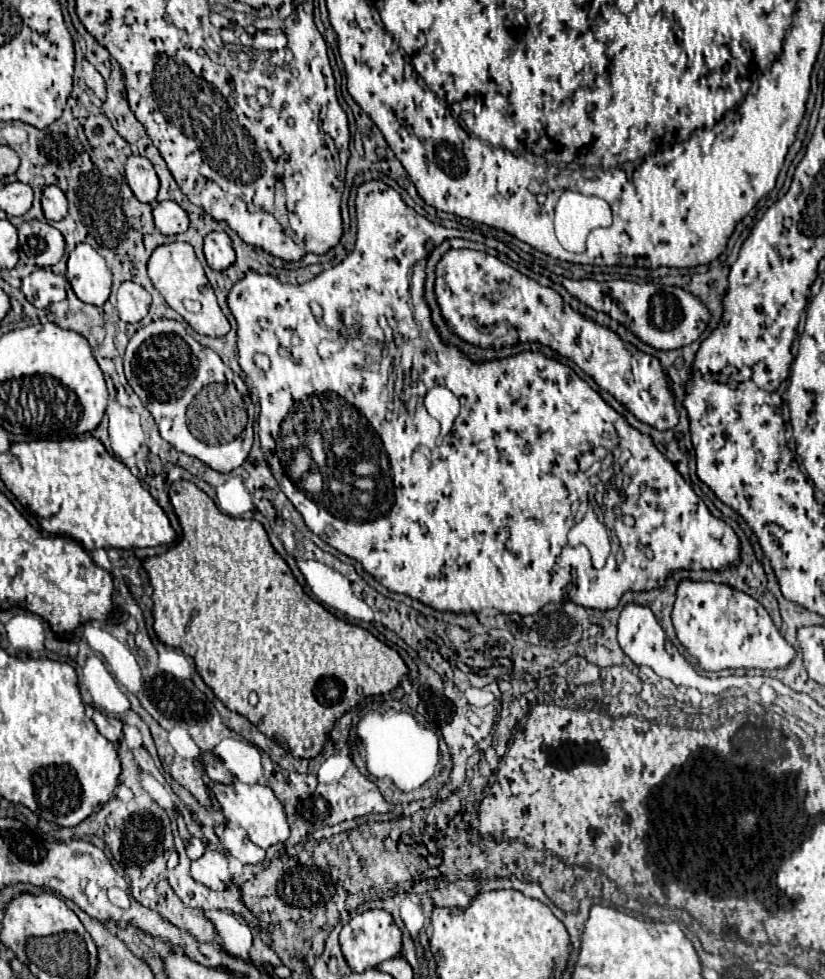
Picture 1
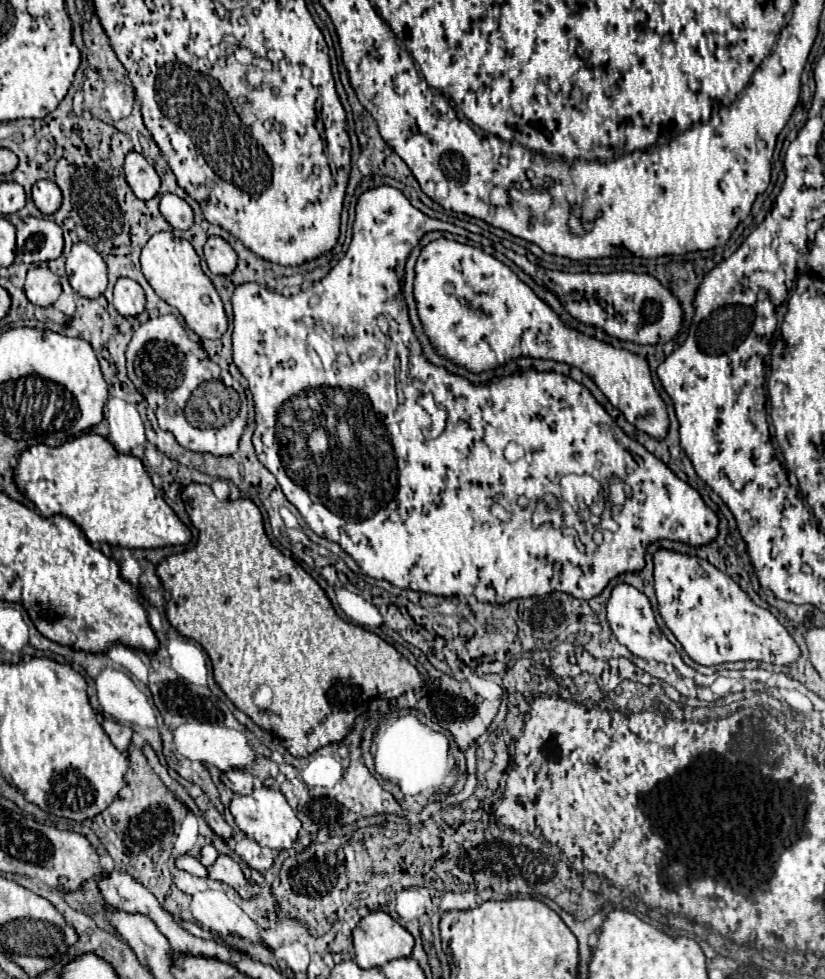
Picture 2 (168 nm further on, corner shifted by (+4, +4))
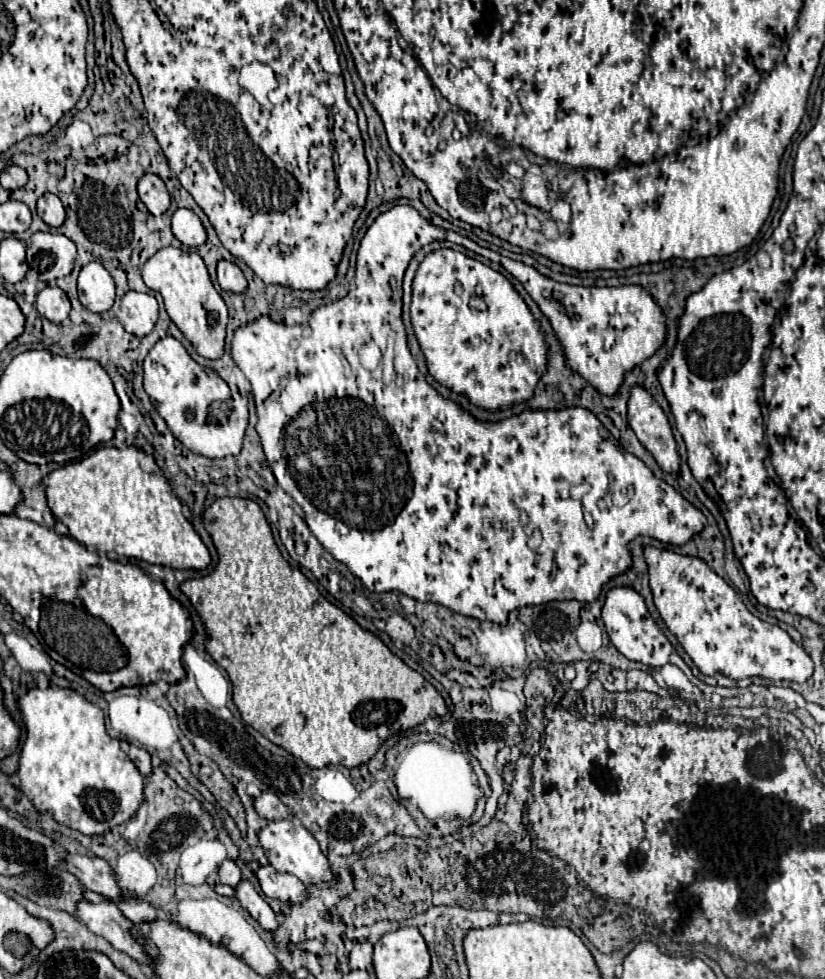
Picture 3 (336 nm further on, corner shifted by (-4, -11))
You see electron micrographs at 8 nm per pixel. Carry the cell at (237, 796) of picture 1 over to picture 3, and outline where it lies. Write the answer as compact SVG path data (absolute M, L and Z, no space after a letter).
M288 817L288 819L282 819L282 821L268 821L268 825L260 831L260 845L266 849L270 865L276 871L294 875L306 885L332 883L332 881L338 879L332 873L328 857L320 851L314 835L308 829L304 829L304 825L296 817Z

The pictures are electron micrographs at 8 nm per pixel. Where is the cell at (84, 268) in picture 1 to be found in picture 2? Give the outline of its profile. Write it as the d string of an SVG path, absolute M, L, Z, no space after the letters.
M74 244L66 258L66 274L74 292L98 298L108 286L107 266L90 244Z

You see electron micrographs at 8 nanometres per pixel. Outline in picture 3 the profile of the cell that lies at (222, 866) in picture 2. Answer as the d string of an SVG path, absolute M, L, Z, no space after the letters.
M242 881L238 887L236 887L236 897L242 905L242 909L246 909L250 913L250 917L254 921L260 923L262 929L266 931L276 931L280 927L278 919L276 919L276 913L272 911L272 907L258 895L258 891L254 889L254 885L250 881Z

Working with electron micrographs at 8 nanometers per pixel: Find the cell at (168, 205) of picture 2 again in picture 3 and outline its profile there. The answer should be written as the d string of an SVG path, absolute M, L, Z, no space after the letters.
M176 209L172 215L172 233L182 245L200 247L206 241L206 231L198 215L190 209Z

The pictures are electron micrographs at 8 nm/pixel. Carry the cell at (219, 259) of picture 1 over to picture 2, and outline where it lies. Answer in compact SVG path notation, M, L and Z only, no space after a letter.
M210 236L204 244L204 258L212 274L232 274L236 268L234 248L220 236Z

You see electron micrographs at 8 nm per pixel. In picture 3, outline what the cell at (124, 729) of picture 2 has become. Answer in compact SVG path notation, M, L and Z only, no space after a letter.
M130 745L130 751L128 751L128 757L136 763L136 767L140 769L140 773L148 779L148 775L152 773L152 765L150 765L150 753L142 747L134 747Z

